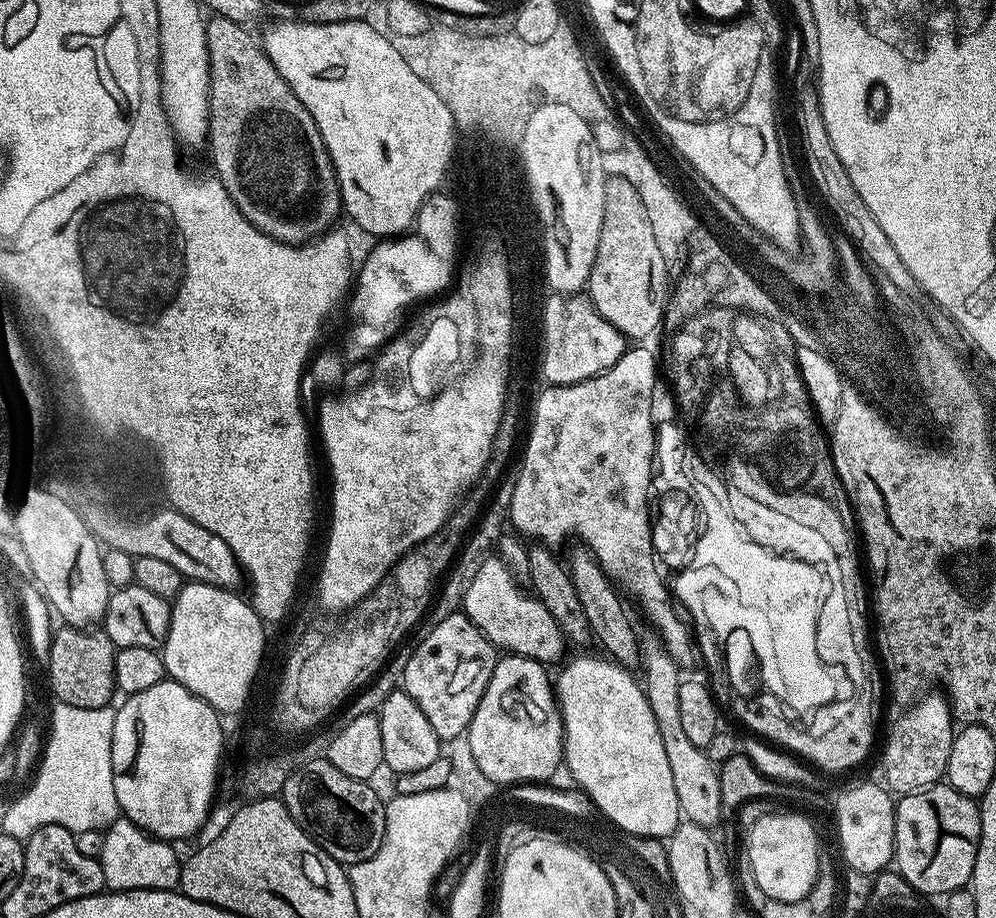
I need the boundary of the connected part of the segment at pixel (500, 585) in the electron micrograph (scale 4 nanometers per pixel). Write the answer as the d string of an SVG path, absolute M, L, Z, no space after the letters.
M487 558L463 593L462 611L497 649L552 666L566 649L564 634L543 602L527 591L524 593L519 586L518 580L499 558Z

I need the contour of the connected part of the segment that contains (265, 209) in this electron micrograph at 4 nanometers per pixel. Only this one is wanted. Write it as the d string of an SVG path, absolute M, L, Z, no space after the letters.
M212 18L207 21L208 46L209 46L209 118L208 118L208 141L212 148L212 164L216 167L215 179L222 182L226 194L238 206L238 210L245 216L255 228L262 230L272 240L277 240L283 244L294 244L297 246L307 245L315 241L319 232L327 233L329 229L337 223L335 221L342 216L342 201L340 198L340 184L336 181L336 167L332 164L330 154L322 142L322 134L306 106L290 90L286 78L278 74L274 62L270 62L268 55L264 53L261 41L256 40L247 32L248 28L243 23L236 23L225 18Z

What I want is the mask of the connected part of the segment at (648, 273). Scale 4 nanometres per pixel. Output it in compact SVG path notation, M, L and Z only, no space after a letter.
M621 178L604 181L602 234L598 234L598 250L590 270L586 295L594 302L598 314L602 314L602 318L629 341L643 341L640 340L643 336L661 327L670 295L670 271L658 250L638 190Z

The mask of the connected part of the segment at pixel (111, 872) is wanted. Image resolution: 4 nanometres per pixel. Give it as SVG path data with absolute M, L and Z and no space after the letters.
M118 818L104 832L102 854L98 858L104 875L104 887L110 892L141 892L142 890L173 891L180 883L181 857L176 857L176 852L167 840L158 840L148 832L143 832L134 822Z

